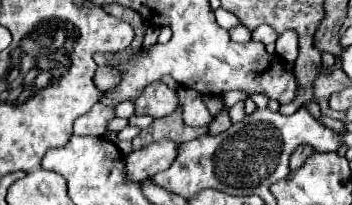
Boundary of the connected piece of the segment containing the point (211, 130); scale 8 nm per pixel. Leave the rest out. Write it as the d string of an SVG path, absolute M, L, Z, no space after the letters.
M223 110L219 115L214 117L213 121L208 127L208 133L210 135L218 135L222 133L222 131L226 131L232 122L230 120L229 114L227 110Z

